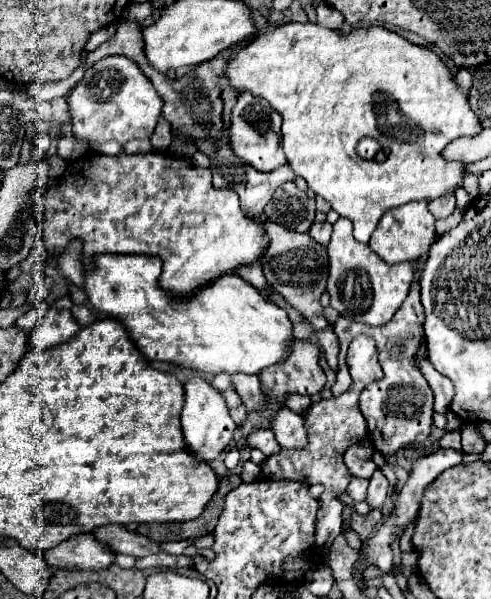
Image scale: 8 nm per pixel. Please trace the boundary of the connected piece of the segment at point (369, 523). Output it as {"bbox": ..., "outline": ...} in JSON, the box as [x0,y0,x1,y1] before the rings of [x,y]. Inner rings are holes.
{"bbox":[351,510,382,540],"outline":[[[372,510],[372,512],[366,514],[366,516],[359,515],[354,511],[351,516],[351,527],[362,540],[366,540],[366,538],[372,534],[374,526],[380,522],[380,518],[382,518],[380,510]]]}

